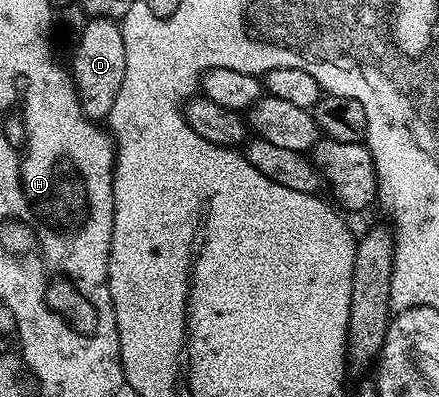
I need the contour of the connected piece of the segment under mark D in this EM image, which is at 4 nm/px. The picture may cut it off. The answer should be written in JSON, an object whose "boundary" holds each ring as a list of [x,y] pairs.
{"boundary":[[[90,18],[76,40],[78,47],[74,50],[74,59],[68,62],[68,69],[73,77],[82,110],[91,120],[109,119],[112,100],[116,100],[116,92],[120,92],[126,67],[122,27],[113,18]]]}

